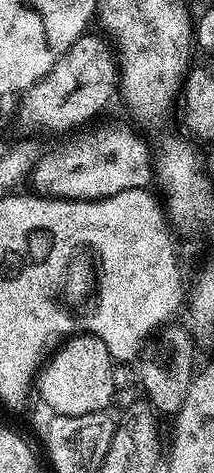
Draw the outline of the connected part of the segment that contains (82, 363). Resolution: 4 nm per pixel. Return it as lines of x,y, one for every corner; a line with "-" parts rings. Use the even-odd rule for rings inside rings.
74,334
66,337
48,355
35,378
35,390
53,409
54,415
87,416
108,411
113,398
113,369
115,363
107,344
93,334

